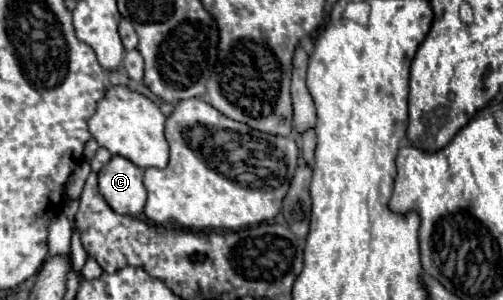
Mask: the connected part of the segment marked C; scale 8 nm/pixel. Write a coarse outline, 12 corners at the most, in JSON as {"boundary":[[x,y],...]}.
{"boundary":[[124,156],[98,172],[114,212],[138,216],[146,190],[142,168]]}

